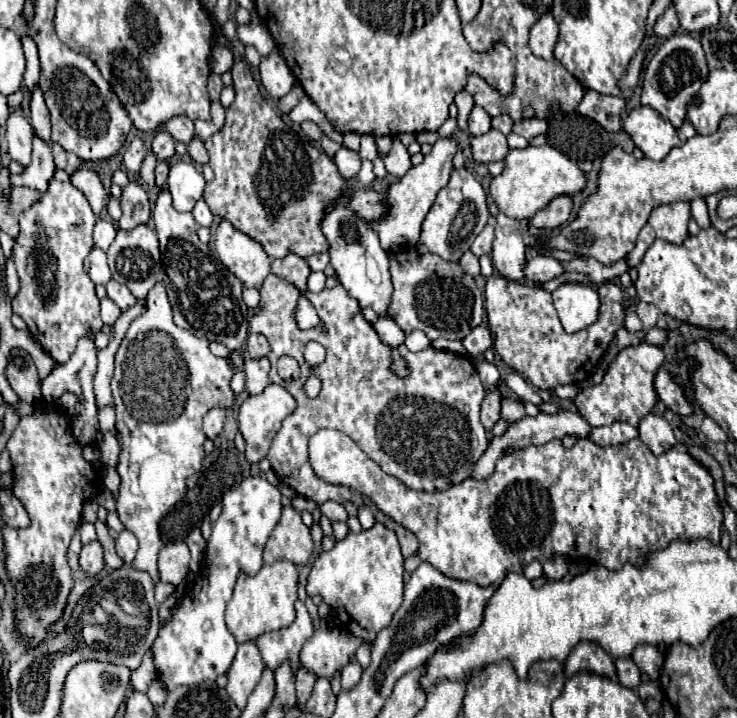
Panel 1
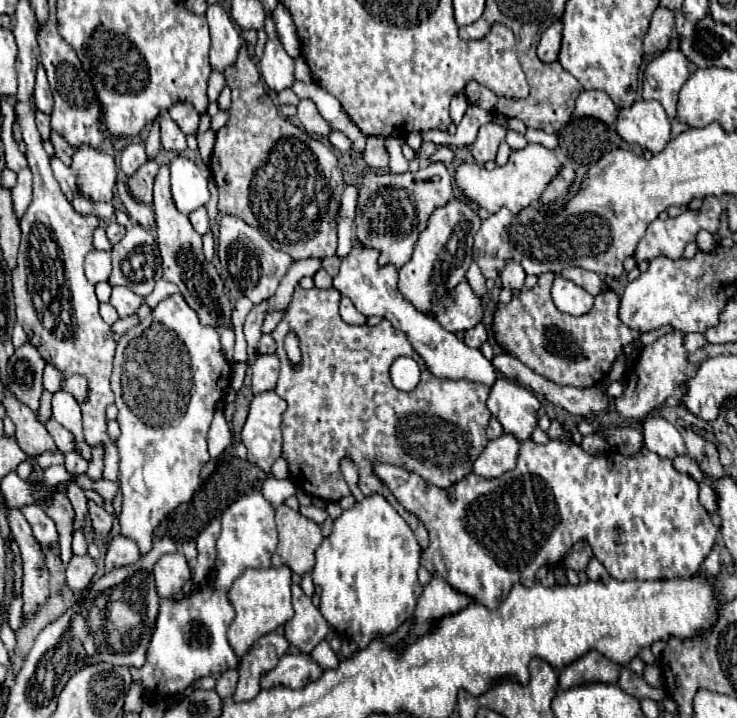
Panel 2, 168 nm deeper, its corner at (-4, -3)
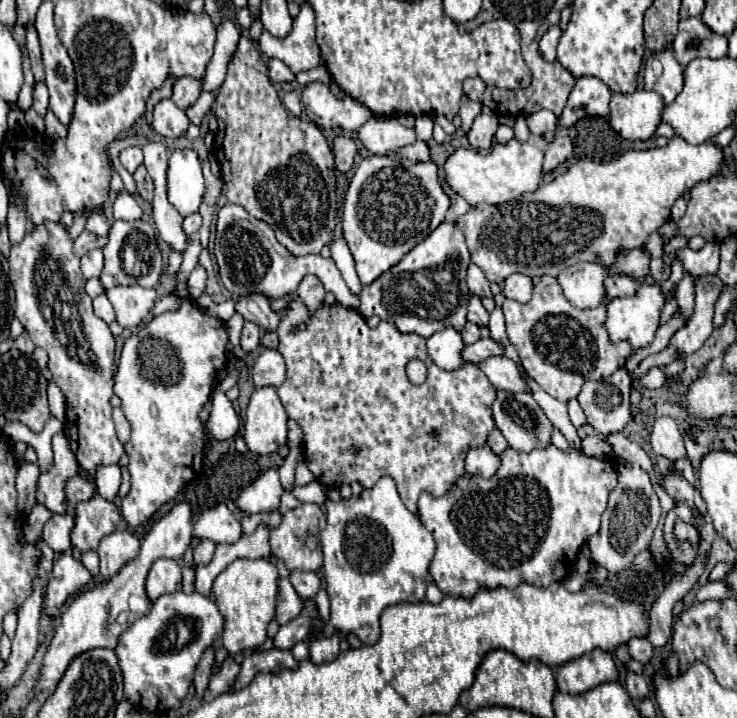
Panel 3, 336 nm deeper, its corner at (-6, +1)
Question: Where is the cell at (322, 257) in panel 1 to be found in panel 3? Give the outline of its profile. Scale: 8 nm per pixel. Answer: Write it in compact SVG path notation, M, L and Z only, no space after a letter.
M244 322L244 328L242 328L242 338L240 338L240 346L244 352L252 352L260 346L260 336L262 336L262 330L258 328L258 324L254 322Z

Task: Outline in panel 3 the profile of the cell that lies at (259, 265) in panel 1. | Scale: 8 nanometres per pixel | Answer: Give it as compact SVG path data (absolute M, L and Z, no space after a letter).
M224 204L218 212L218 230L216 230L216 260L220 268L220 280L224 288L232 296L252 296L264 294L268 298L282 298L284 294L296 292L298 284L306 274L314 274L322 280L328 292L336 294L336 300L346 308L360 308L360 298L350 292L344 278L340 276L334 260L326 260L318 254L294 256L290 254L274 236L274 230L262 222L252 218L242 206Z

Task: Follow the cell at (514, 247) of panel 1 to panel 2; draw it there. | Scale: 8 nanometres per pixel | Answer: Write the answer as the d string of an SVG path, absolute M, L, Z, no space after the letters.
M508 260L504 272L500 274L500 280L502 280L502 286L512 290L512 296L518 296L524 288L524 278L526 278L526 272L524 268L520 268L520 264L516 264L514 260Z

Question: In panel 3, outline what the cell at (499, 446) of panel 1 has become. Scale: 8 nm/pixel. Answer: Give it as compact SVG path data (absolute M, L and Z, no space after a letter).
M490 446L470 448L470 452L466 456L466 472L482 476L482 478L494 476L494 472L500 468L500 464L502 464L500 454L496 454Z

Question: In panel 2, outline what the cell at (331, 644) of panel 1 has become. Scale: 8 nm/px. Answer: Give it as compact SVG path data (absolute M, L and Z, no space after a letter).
M284 654L276 668L262 674L260 688L272 688L272 684L304 688L308 682L318 680L320 672L322 668L314 664L314 660L308 654Z

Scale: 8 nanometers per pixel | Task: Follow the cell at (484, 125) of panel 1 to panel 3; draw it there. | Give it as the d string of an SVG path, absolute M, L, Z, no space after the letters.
M462 96L460 102L460 118L462 118L462 132L468 132L472 128L474 118L482 112L482 104L470 100L468 96Z

